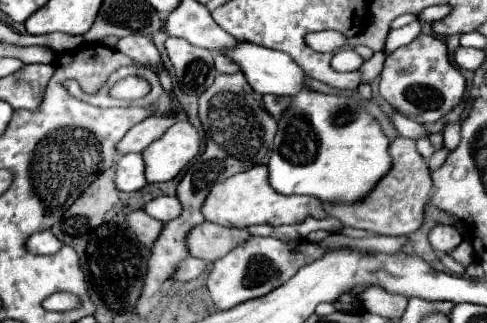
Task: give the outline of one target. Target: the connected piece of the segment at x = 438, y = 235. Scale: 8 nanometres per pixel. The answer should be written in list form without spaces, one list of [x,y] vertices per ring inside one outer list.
[[[436,225],[430,231],[430,243],[432,243],[434,251],[450,253],[452,249],[456,249],[462,243],[462,235],[452,225]]]

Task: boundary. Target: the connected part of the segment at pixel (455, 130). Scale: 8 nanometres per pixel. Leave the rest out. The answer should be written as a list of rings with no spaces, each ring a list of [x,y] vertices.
[[[448,125],[444,129],[444,147],[448,151],[454,151],[458,141],[460,141],[460,125]]]

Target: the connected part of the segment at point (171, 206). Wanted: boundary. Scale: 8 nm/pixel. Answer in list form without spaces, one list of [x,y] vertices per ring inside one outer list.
[[[162,195],[162,197],[156,197],[152,201],[148,201],[144,205],[144,211],[158,219],[158,221],[170,221],[170,219],[176,219],[176,215],[180,215],[180,201],[176,197],[168,197],[168,195]]]

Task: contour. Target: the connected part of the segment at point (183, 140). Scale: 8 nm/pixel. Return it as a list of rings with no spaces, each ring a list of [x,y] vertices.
[[[176,121],[160,139],[144,151],[146,181],[162,183],[174,179],[200,149],[198,131],[188,121]]]

